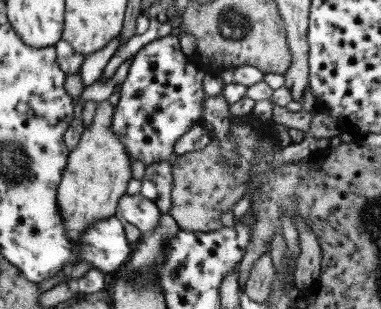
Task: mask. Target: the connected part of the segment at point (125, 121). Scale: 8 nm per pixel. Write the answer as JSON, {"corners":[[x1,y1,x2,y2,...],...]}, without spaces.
{"corners":[[174,33,153,40,135,54,128,75,121,85,121,99,113,113,113,134,125,146,125,152,132,161,141,160,146,166,155,162,172,161,177,140,193,126,201,125,203,103,207,96,203,90,203,82,207,73,194,65,190,58,191,56,181,51,179,37]]}

